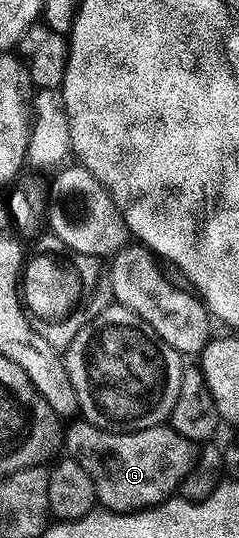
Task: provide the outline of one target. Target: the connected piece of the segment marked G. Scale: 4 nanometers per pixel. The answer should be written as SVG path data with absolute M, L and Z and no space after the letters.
M73 419L68 424L63 429L63 449L69 452L66 453L68 460L79 463L79 467L91 475L91 483L95 483L97 492L97 505L111 513L138 513L140 509L151 509L162 501L168 501L180 490L181 480L191 471L195 460L194 442L173 432L165 423L132 431L100 429L84 419Z

